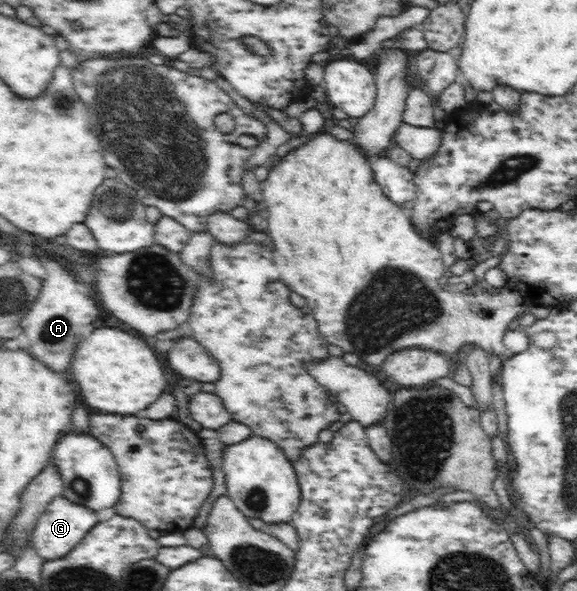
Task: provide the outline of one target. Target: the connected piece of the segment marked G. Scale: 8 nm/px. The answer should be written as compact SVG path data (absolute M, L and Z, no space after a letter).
M63 494L47 506L47 509L37 523L34 530L33 548L44 561L53 561L55 558L62 558L63 555L69 554L71 550L99 524L99 515L95 510L83 504L68 500Z

